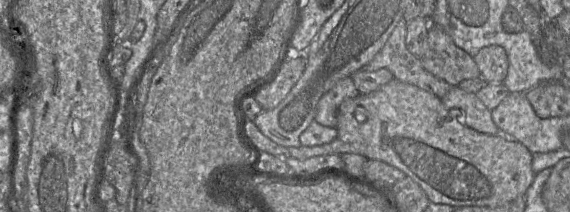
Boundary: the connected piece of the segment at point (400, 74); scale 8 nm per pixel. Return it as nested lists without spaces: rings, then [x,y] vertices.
[[[402,18],[381,50],[363,69],[372,72],[386,68],[395,79],[442,98],[452,86],[428,72],[422,66],[420,58],[407,49],[406,26],[407,22]]]

